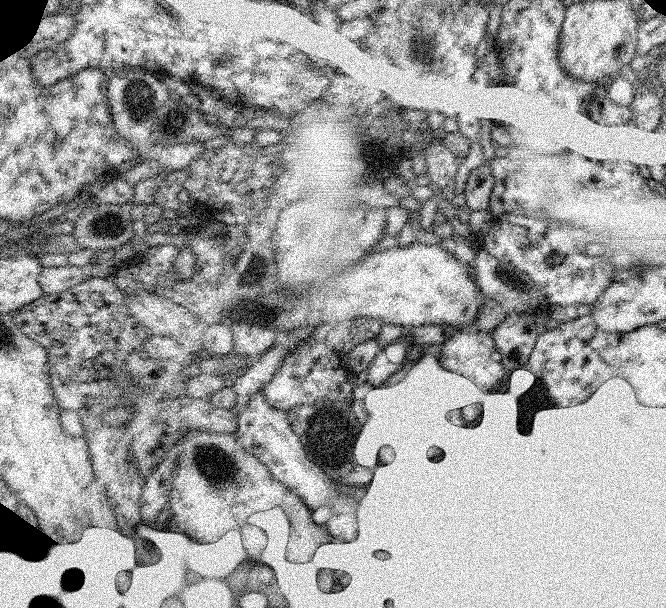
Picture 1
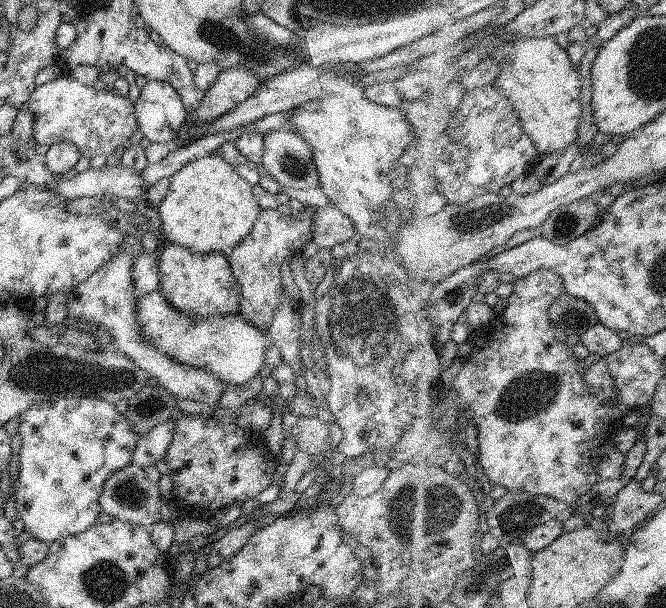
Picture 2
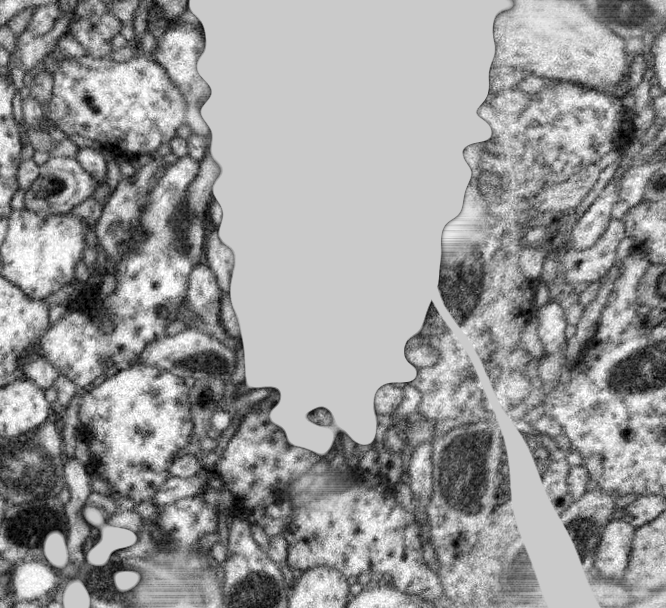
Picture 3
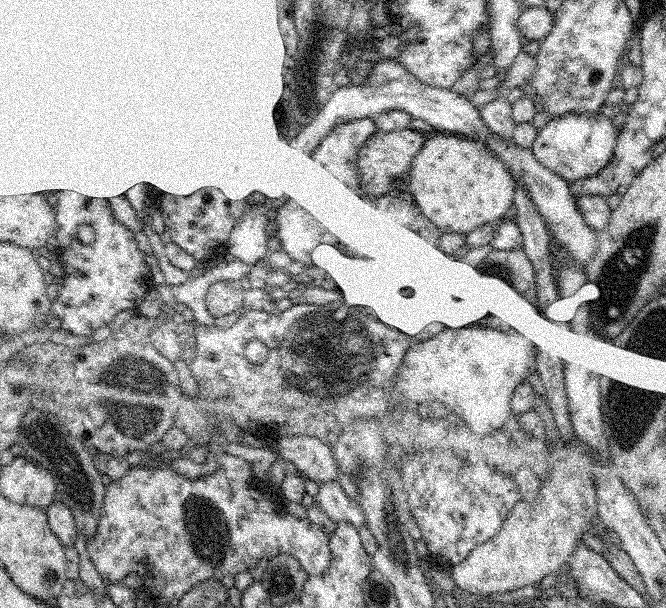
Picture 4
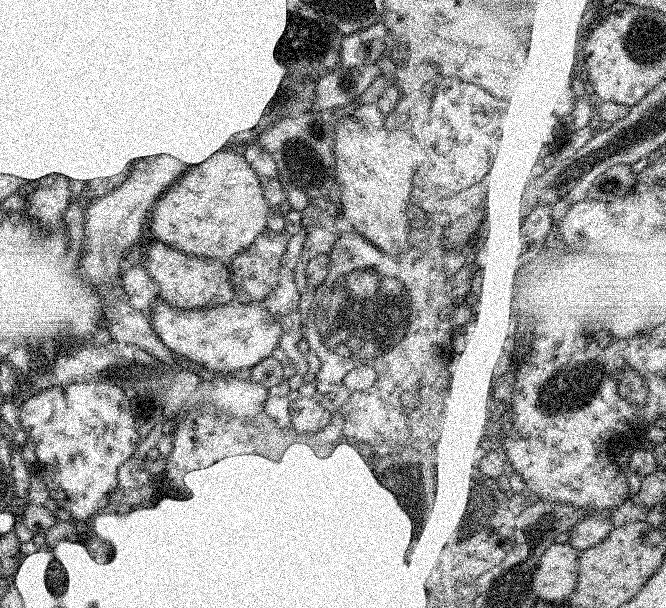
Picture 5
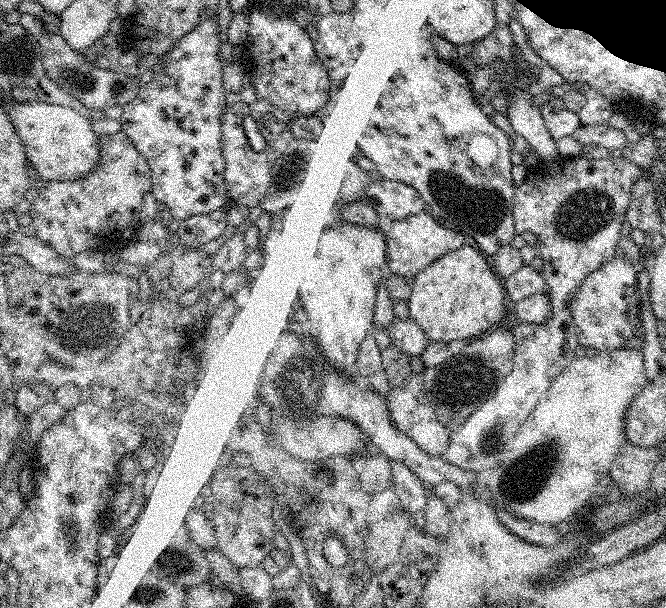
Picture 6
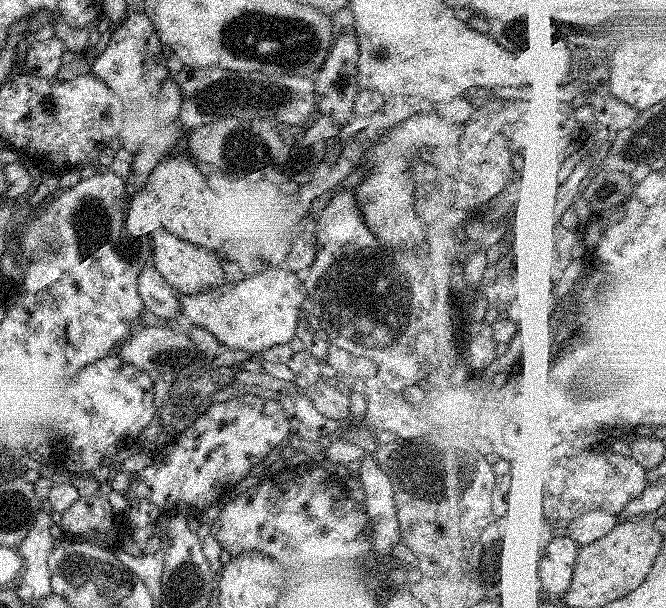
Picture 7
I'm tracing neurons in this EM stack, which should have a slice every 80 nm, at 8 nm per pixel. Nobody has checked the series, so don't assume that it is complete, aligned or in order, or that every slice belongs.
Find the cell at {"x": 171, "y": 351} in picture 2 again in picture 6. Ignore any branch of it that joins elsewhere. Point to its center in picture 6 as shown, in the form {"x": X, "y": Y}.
{"x": 339, "y": 278}

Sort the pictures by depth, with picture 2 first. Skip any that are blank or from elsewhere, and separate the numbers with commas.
2, 4, 5, 3, 7, 6, 1

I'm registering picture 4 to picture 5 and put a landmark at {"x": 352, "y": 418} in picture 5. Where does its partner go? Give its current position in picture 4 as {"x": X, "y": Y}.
{"x": 217, "y": 337}

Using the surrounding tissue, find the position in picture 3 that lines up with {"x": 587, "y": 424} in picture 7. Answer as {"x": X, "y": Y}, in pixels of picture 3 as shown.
{"x": 634, "y": 414}

